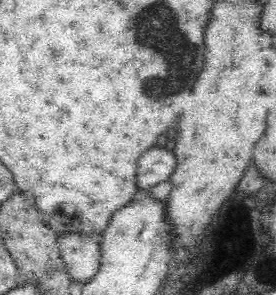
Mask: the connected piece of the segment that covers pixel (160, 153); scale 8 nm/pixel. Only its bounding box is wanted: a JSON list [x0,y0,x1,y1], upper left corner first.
[136,146,176,193]

